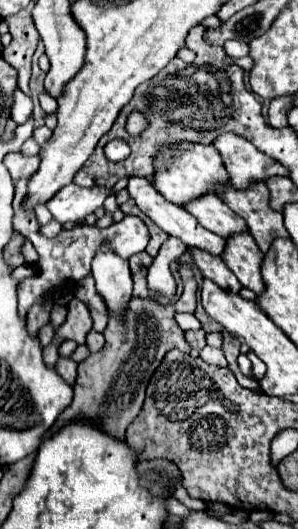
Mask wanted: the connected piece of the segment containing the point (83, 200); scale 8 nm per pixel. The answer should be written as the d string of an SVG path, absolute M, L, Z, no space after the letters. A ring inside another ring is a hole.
M118 181L114 187L106 189L106 187L78 187L74 183L70 183L68 187L60 189L56 193L56 199L50 199L46 203L46 207L50 209L50 213L54 215L54 219L62 225L76 225L78 221L84 221L88 215L96 213L96 209L102 207L102 203L106 201L106 197L116 195L120 189L126 187L126 181Z

